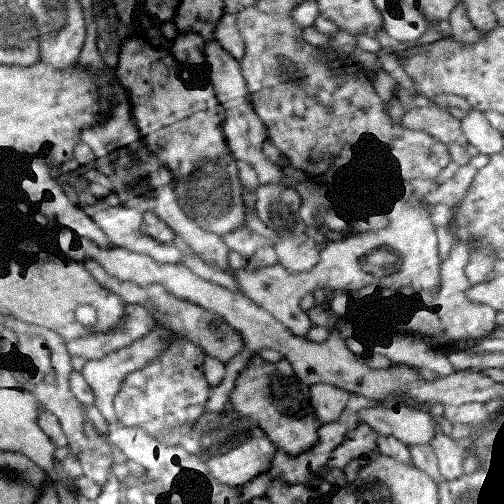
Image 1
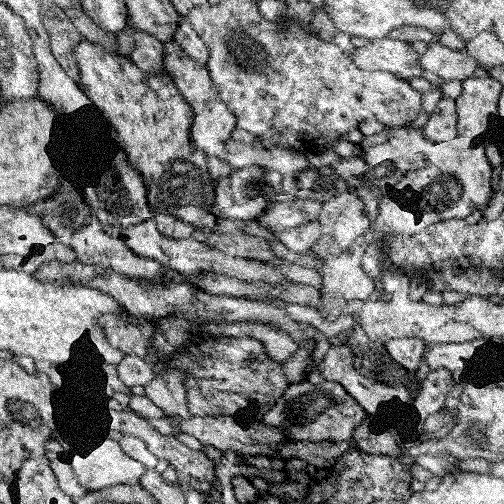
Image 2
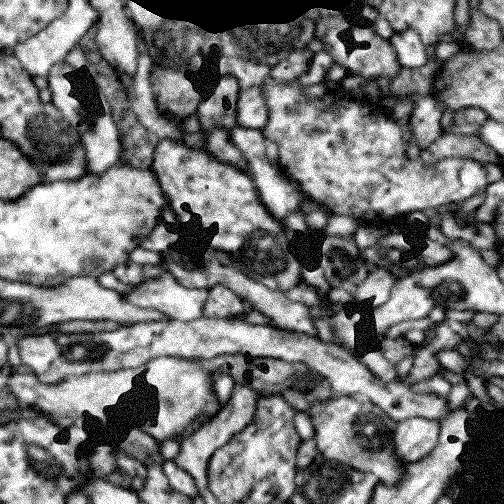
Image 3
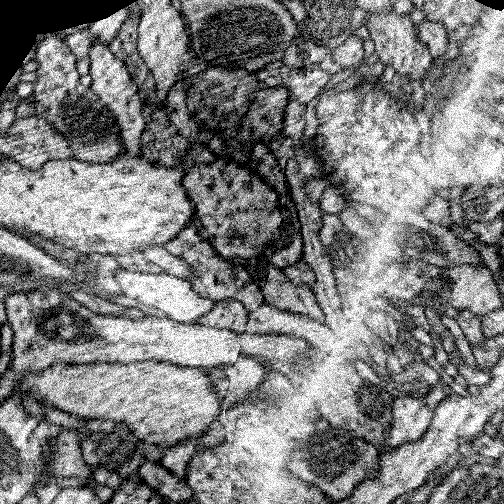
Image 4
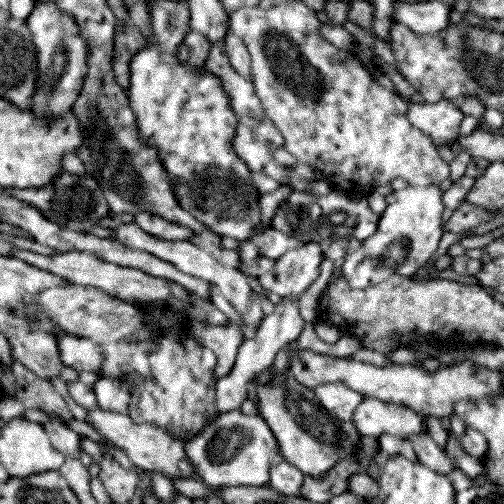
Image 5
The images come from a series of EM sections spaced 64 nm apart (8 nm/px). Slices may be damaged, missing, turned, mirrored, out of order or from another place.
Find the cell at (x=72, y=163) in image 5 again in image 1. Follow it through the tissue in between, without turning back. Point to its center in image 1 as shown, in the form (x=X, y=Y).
(x=83, y=153)

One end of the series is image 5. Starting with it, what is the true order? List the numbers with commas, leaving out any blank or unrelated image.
5, 2, 1, 3, 4

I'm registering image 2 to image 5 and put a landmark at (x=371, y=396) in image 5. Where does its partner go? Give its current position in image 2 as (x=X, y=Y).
(x=437, y=336)

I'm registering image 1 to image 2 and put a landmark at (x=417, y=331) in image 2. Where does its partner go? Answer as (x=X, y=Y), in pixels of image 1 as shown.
(x=348, y=381)

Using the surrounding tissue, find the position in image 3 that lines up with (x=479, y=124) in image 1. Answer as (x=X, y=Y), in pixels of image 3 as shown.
(x=503, y=133)

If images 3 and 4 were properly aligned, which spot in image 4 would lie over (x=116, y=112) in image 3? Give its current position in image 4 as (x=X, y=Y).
(x=150, y=107)

